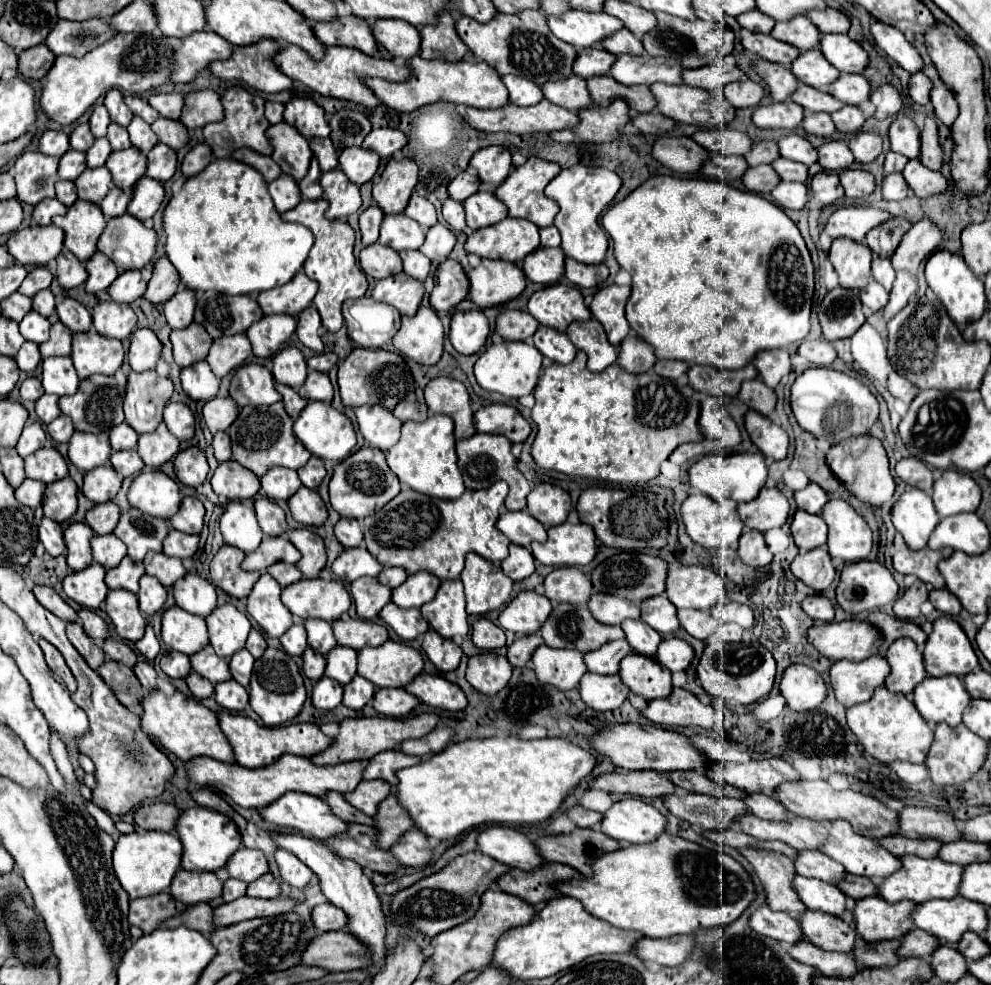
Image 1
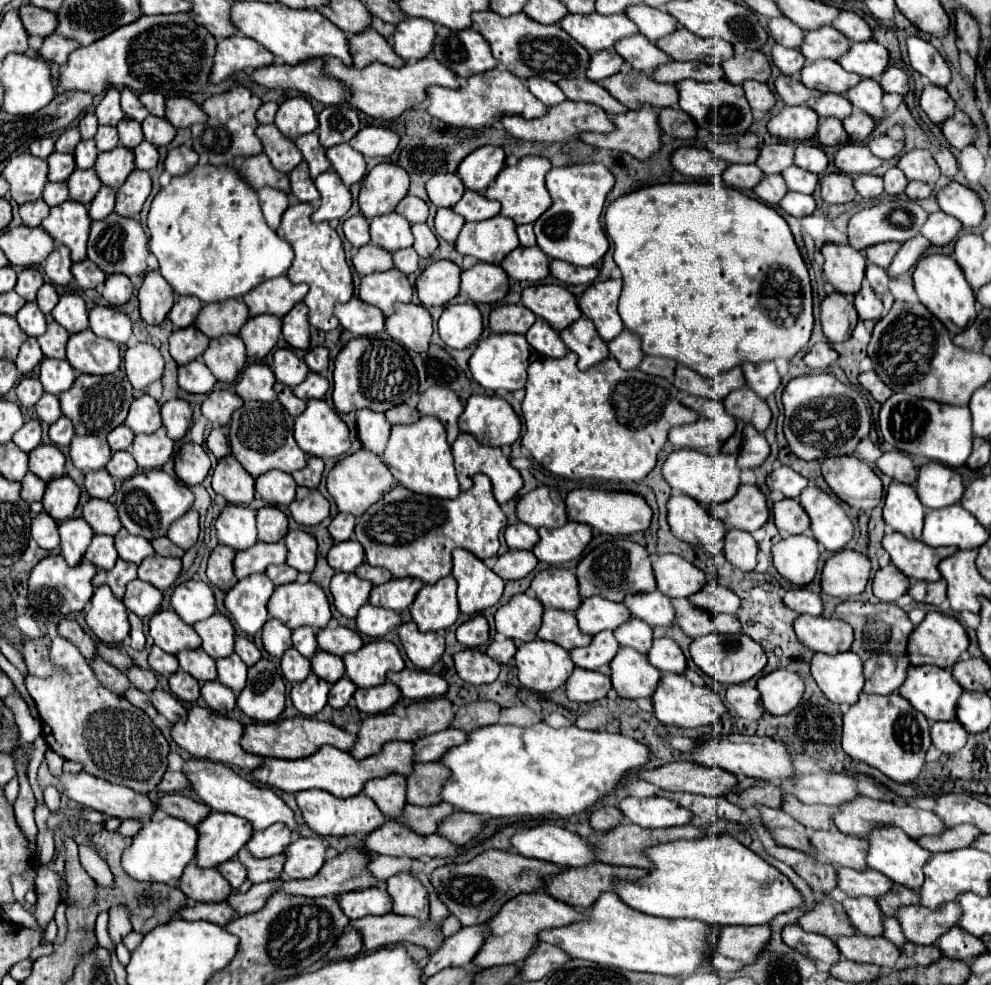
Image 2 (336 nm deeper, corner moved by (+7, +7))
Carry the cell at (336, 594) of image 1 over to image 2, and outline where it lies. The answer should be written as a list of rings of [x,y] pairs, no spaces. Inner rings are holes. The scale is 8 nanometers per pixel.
[[[294,581],[276,587],[268,601],[268,611],[290,629],[302,625],[322,629],[332,619],[330,601],[324,589],[314,581],[304,585]]]

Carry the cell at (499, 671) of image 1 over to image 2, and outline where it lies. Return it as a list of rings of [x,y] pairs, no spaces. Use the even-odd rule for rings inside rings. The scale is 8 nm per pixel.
[[[464,649],[454,655],[454,665],[458,675],[472,685],[484,685],[496,681],[500,665],[478,649]]]

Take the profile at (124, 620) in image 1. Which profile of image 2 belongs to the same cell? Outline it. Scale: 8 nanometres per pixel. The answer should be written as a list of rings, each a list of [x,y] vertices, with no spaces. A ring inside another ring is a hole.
[[[106,585],[96,589],[92,609],[86,613],[86,623],[106,645],[122,643],[130,633],[128,609]]]

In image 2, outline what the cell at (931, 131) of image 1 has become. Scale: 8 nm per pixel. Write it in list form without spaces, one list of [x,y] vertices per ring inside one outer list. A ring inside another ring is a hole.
[[[940,149],[938,153],[934,153],[934,159],[936,159],[942,175],[946,175],[946,177],[950,177],[950,179],[956,175],[958,165],[956,165],[956,159],[954,159],[954,155],[950,153],[950,149]]]

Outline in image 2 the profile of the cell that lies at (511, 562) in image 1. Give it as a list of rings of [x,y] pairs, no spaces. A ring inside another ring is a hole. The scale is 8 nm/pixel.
[[[518,549],[518,551],[508,551],[508,553],[500,555],[492,571],[496,575],[500,575],[504,581],[522,579],[534,571],[536,563],[538,563],[538,559],[534,557],[532,551],[520,551]]]

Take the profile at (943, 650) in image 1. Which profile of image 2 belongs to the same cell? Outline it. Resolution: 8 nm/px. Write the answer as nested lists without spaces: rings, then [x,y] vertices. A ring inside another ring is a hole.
[[[930,611],[926,613],[924,621],[918,627],[914,627],[908,639],[908,659],[912,665],[936,665],[942,669],[950,669],[958,661],[960,653],[968,649],[968,643],[970,641],[964,627],[954,617]]]

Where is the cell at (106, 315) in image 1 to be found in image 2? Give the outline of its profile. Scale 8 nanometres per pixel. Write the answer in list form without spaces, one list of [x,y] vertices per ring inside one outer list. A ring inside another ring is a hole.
[[[96,305],[90,313],[90,329],[98,337],[112,339],[114,343],[128,343],[132,337],[132,321],[126,313],[116,307],[102,307]]]

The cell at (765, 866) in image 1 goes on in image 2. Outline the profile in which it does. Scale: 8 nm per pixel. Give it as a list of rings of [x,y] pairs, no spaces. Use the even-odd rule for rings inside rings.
[[[830,895],[818,897],[814,909],[810,909],[802,917],[798,917],[796,923],[804,931],[826,935],[830,939],[834,939],[836,935],[854,935],[854,929],[852,929],[852,923],[850,923],[846,911]]]

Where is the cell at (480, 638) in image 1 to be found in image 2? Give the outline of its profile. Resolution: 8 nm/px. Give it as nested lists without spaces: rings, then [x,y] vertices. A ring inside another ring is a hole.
[[[476,615],[476,617],[468,619],[466,623],[462,623],[456,629],[456,639],[466,647],[478,647],[478,645],[488,643],[488,639],[490,639],[488,621],[482,615]]]

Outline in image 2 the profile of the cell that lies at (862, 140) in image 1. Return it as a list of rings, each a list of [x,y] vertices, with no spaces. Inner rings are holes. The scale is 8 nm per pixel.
[[[878,135],[872,141],[868,141],[868,149],[878,157],[878,159],[892,159],[894,155],[898,155],[902,151],[904,143],[902,141],[894,141],[888,135]]]

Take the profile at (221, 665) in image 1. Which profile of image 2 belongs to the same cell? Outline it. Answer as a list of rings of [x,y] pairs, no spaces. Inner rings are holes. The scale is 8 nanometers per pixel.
[[[202,649],[182,651],[176,657],[180,661],[182,671],[190,673],[200,683],[206,683],[206,681],[214,681],[216,679],[216,661],[206,651],[202,651]]]

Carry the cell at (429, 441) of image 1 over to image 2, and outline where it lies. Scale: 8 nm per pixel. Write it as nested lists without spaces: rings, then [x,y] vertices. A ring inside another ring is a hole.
[[[420,417],[412,425],[392,425],[386,451],[382,453],[382,461],[386,463],[394,479],[414,493],[442,499],[454,499],[460,493],[450,445],[446,441],[446,431],[442,423],[434,417]]]

